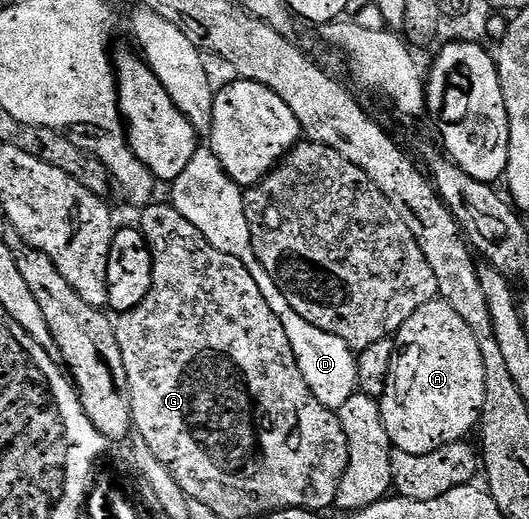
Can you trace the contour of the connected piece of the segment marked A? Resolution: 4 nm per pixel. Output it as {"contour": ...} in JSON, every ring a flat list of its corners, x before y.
{"contour":[[438,297,415,309,395,336,396,354,379,400,383,425,394,448,403,453,435,453,448,443,460,443,481,422,485,382,483,356,471,325]]}

